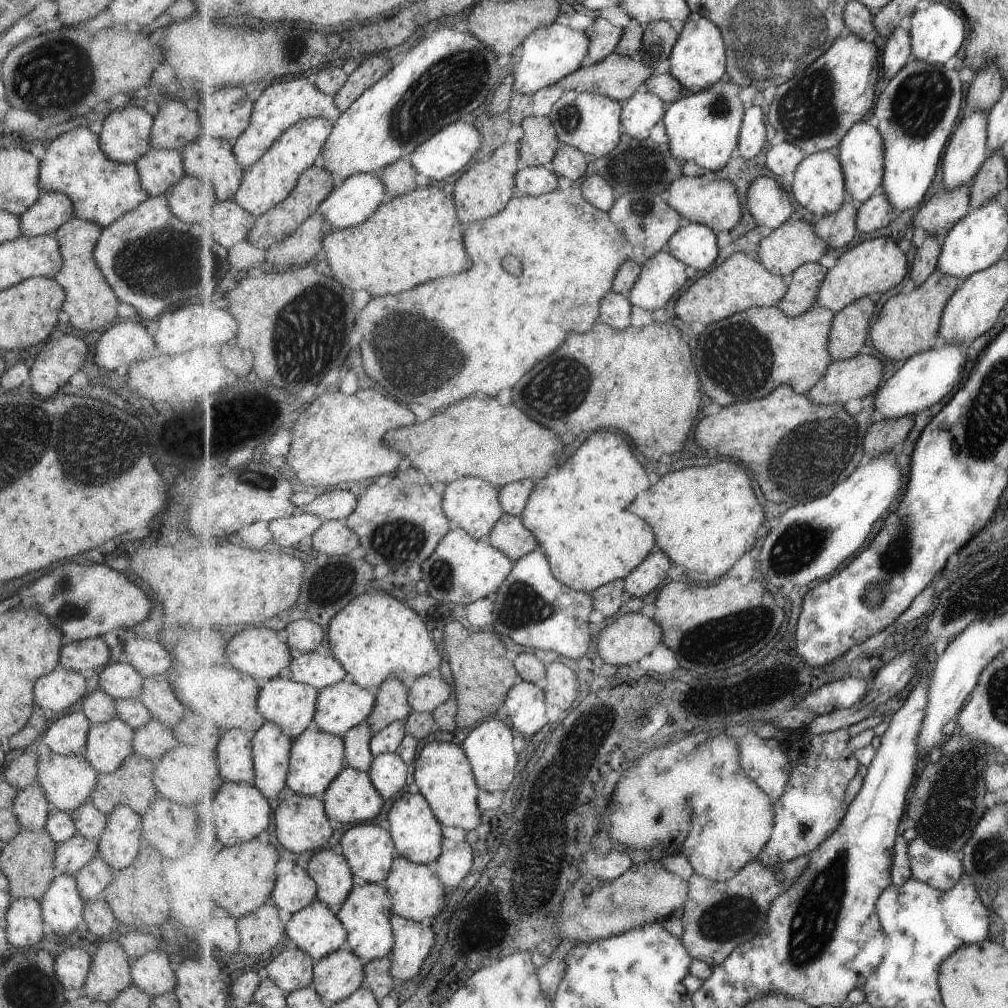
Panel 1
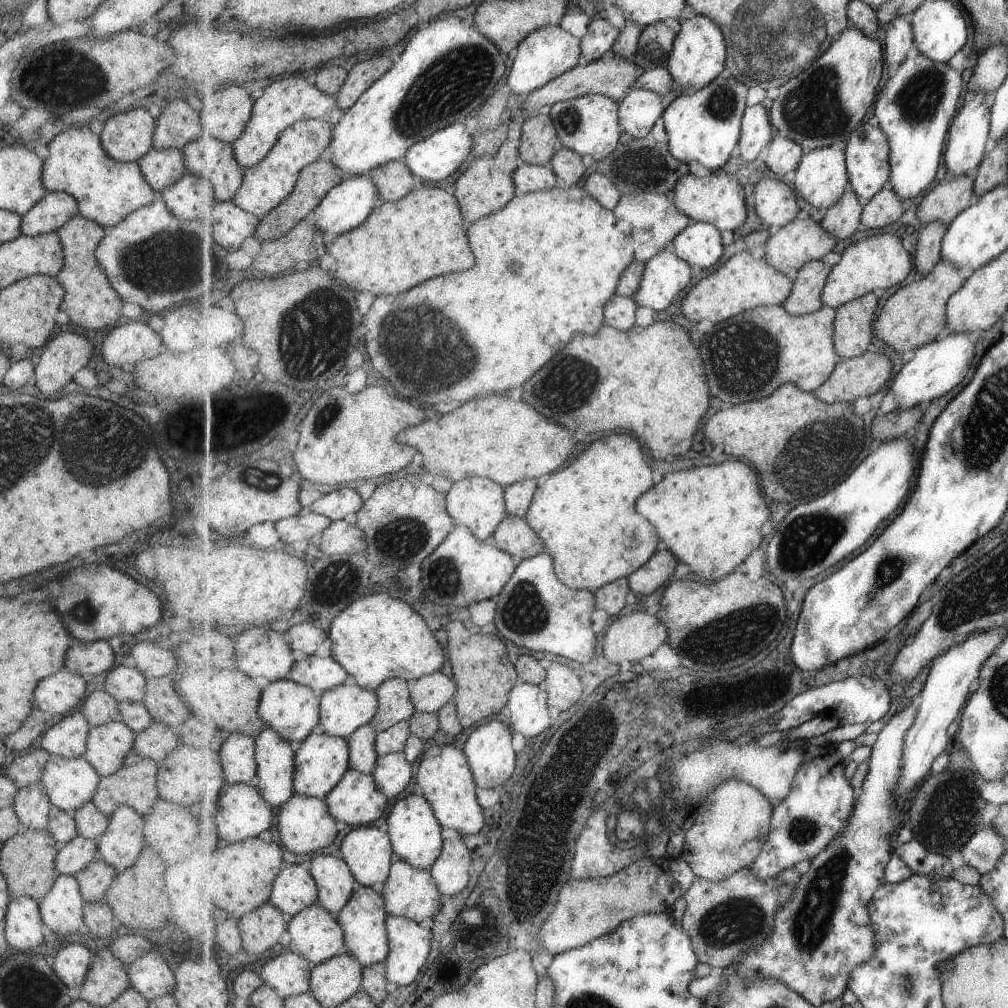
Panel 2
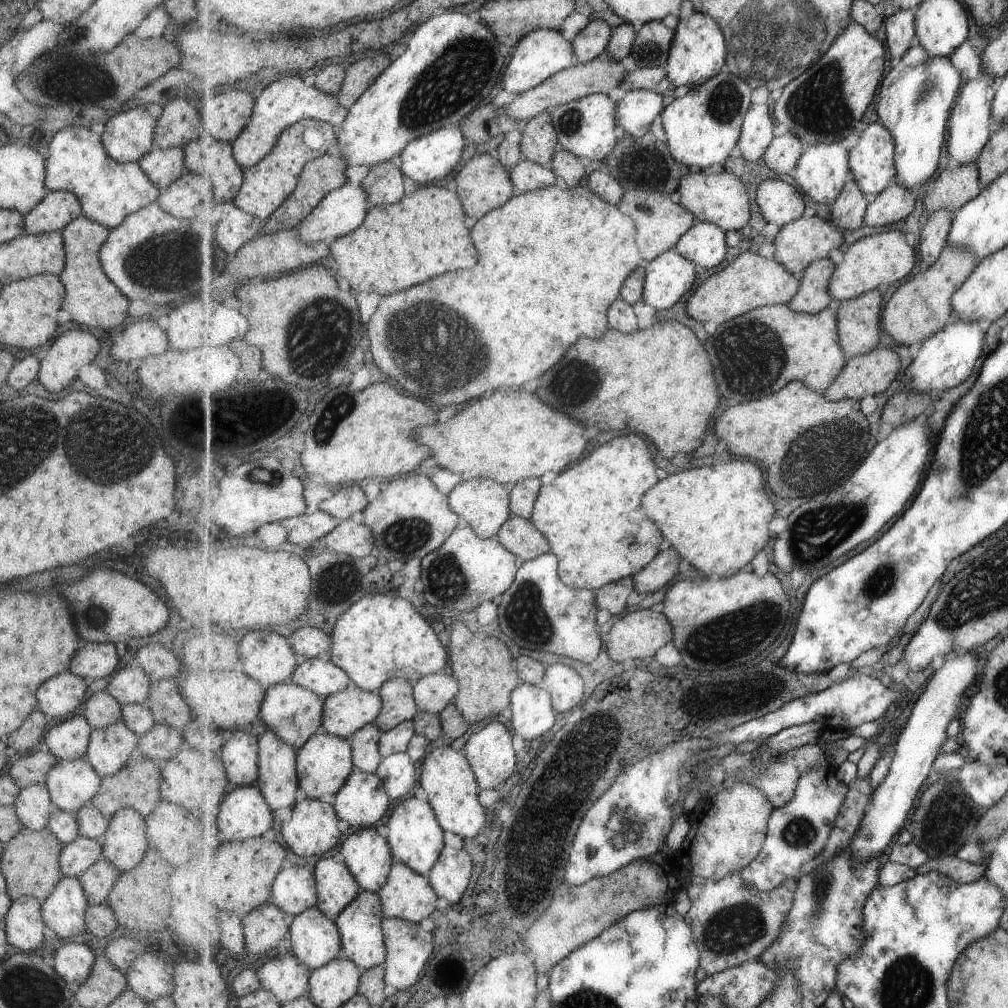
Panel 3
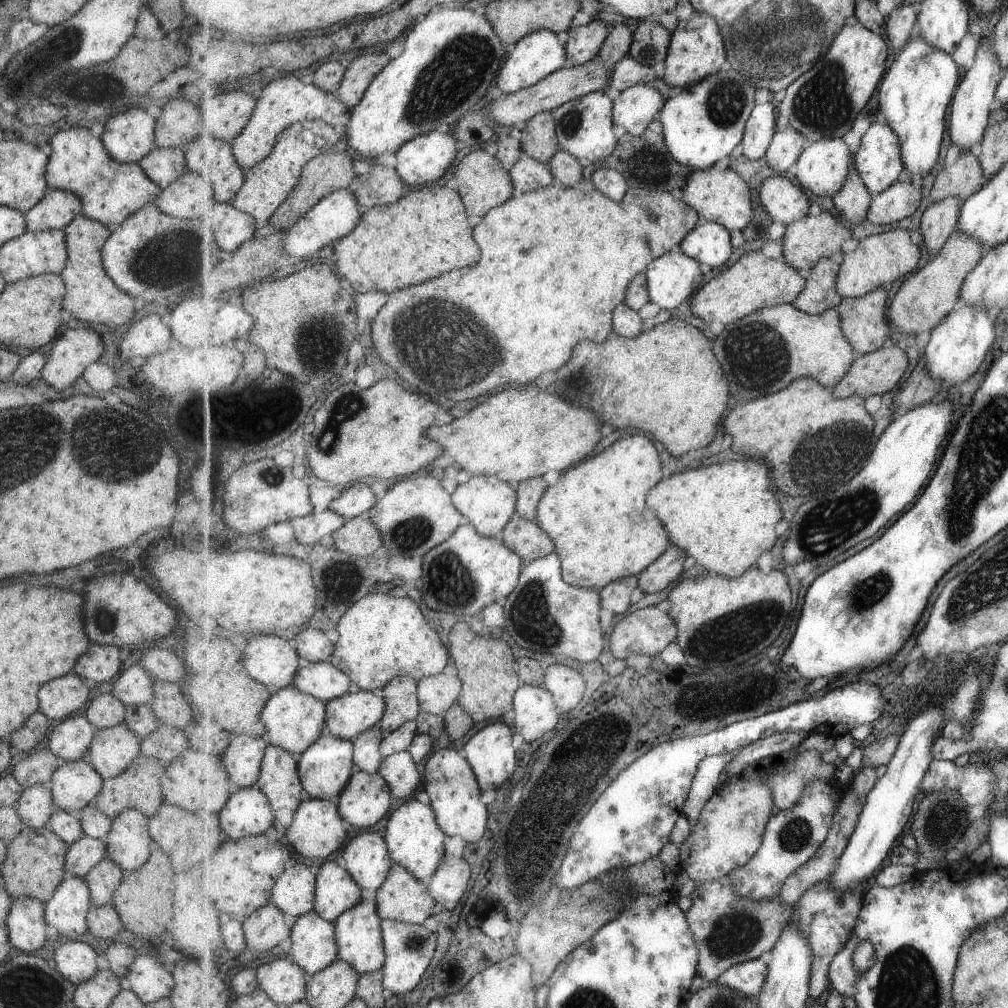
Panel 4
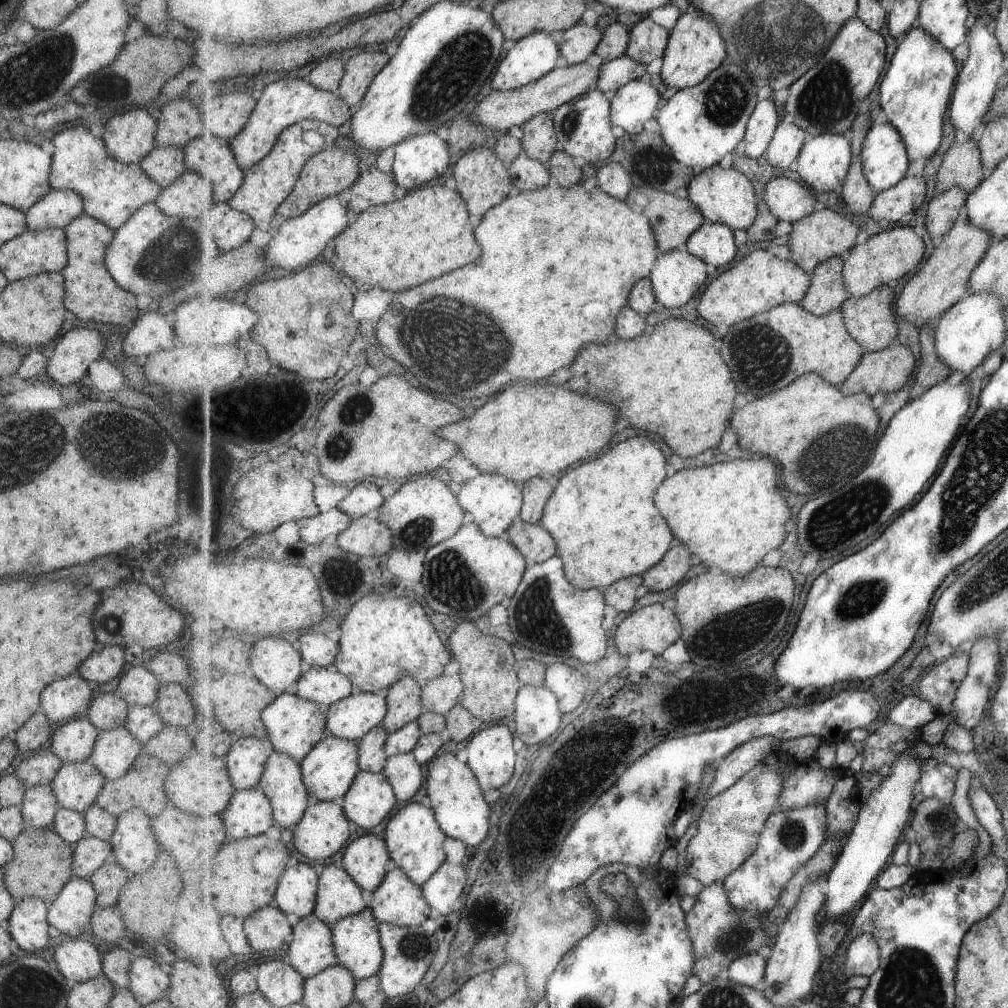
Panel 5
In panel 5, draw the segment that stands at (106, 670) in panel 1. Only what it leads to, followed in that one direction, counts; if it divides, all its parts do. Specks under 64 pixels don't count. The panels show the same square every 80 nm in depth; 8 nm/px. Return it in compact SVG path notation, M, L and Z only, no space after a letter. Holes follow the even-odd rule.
M143 665L133 666L119 676L117 690L113 696L121 698L127 705L152 705L157 698L159 682Z

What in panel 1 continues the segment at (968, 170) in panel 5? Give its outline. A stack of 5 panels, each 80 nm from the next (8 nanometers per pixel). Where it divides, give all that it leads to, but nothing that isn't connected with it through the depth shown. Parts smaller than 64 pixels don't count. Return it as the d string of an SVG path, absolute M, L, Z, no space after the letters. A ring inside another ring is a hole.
M963 184L957 186L953 190L944 188L942 191L937 192L927 202L925 202L914 215L912 224L914 228L923 228L926 235L937 236L942 242L946 239L947 234L951 232L951 228L961 220L968 216L971 209L971 184Z

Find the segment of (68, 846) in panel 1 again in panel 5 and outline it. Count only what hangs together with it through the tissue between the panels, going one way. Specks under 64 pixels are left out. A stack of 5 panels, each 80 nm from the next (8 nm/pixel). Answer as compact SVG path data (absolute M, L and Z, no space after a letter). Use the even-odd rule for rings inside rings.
M94 837L81 838L73 845L71 877L87 879L103 862L110 859L111 846L108 841Z

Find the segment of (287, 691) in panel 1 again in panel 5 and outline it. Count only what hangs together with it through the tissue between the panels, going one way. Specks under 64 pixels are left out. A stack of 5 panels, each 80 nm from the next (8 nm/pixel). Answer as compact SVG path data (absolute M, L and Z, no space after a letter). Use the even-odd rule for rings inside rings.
M285 693L278 696L277 700L263 712L262 718L267 724L268 738L275 751L291 756L300 764L330 735L326 726L326 708L296 694Z

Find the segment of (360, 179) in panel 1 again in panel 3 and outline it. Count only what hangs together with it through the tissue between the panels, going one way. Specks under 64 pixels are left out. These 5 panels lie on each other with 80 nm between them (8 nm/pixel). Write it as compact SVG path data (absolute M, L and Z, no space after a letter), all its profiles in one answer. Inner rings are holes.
M347 183L331 192L322 201L322 204L319 204L319 207L315 208L306 220L303 220L303 223L298 227L301 240L303 240L303 244L311 246L317 242L330 243L335 239L343 238L343 236L358 230L373 208L373 204L369 202L369 194L365 192L362 184L355 186L355 184Z

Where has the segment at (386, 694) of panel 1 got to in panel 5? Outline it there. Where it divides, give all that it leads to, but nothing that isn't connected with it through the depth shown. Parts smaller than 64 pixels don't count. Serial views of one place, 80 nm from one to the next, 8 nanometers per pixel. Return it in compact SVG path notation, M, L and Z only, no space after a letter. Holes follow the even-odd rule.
M412 677L399 680L395 686L388 689L386 700L389 712L381 726L389 734L399 732L407 724L419 720L425 712L422 706L422 692L423 685Z

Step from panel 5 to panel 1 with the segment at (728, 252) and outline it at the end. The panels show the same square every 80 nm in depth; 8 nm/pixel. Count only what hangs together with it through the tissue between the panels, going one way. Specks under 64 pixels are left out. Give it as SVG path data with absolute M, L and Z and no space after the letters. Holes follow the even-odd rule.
M685 222L672 236L666 250L687 266L705 270L719 258L719 236L706 225Z

